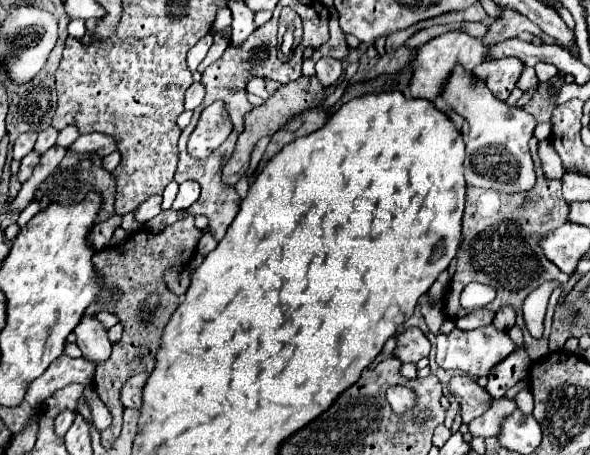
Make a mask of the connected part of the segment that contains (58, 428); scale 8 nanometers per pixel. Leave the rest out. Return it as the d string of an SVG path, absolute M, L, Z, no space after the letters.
M69 409L61 411L61 413L55 417L55 433L63 437L63 435L67 433L67 429L71 427L73 419L75 419L75 411L69 411Z

